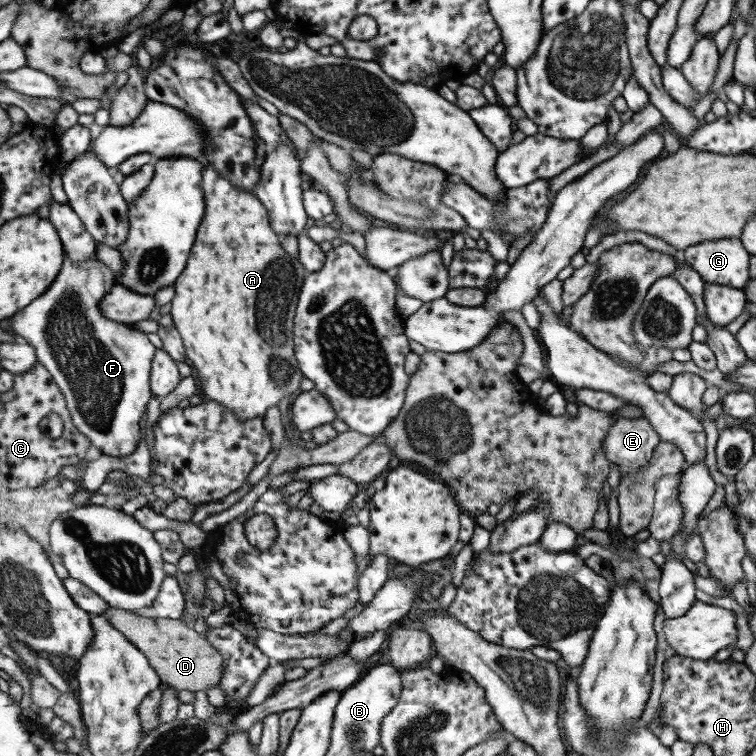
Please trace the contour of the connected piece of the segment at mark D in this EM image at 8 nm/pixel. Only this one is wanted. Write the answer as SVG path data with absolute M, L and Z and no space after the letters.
M109 608L100 615L106 617L116 630L121 630L122 634L146 655L162 683L190 692L206 691L213 686L219 686L225 669L222 655L208 642L206 636L196 632L192 625L181 619L148 618L118 608Z

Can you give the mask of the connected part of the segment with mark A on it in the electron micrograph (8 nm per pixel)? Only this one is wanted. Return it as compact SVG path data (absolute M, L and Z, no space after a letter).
M208 164L203 165L202 176L205 213L186 268L173 284L173 323L181 334L185 356L192 361L202 400L222 404L232 410L237 418L263 417L271 406L278 407L283 398L291 400L301 392L300 381L305 376L295 357L293 328L303 286L304 266L294 262L283 249L280 239L272 230L266 207L252 190L234 186Z

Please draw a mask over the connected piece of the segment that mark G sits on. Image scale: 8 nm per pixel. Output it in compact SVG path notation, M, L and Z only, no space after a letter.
M738 238L705 241L704 243L689 246L683 249L683 251L687 264L690 264L696 272L701 274L704 282L742 289L750 279L750 272L748 269L751 254L746 252L744 245Z

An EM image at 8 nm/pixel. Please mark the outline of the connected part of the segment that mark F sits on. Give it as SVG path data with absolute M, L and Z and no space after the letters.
M65 254L65 261L60 269L59 275L55 278L55 281L49 286L42 296L33 300L28 306L25 306L22 310L19 310L14 314L10 320L13 326L13 332L20 340L26 341L29 345L35 348L37 360L40 361L51 374L51 379L55 382L56 386L62 391L65 396L68 410L71 414L72 422L76 429L81 434L87 436L90 443L96 447L99 447L102 453L108 457L130 457L130 454L136 451L140 438L144 438L143 432L140 430L140 421L145 414L146 406L150 402L151 397L151 362L153 361L156 347L150 343L146 333L139 331L134 324L124 325L122 322L114 322L103 316L100 312L98 303L100 299L109 291L111 286L114 286L116 282L115 277L111 274L111 270L98 258L89 258L89 260L83 260L83 262L72 262Z

